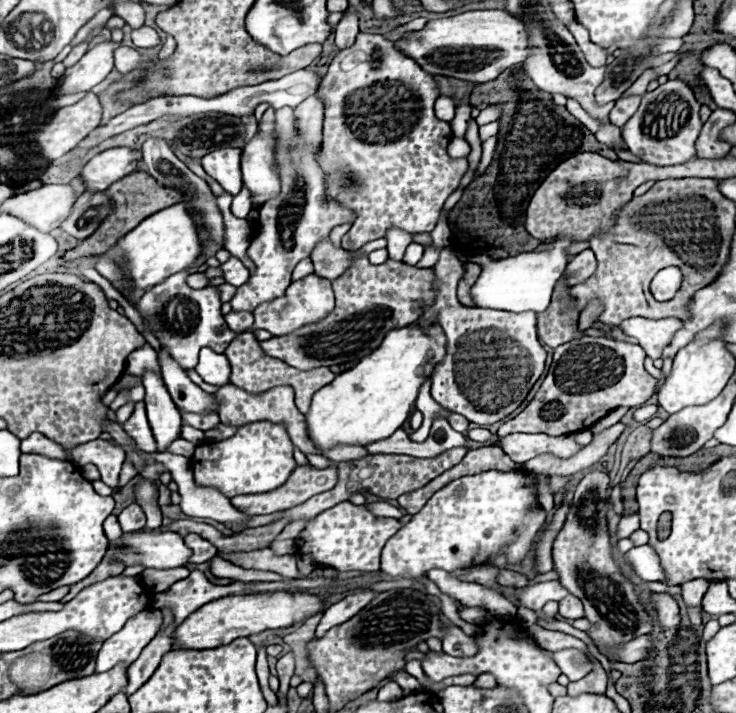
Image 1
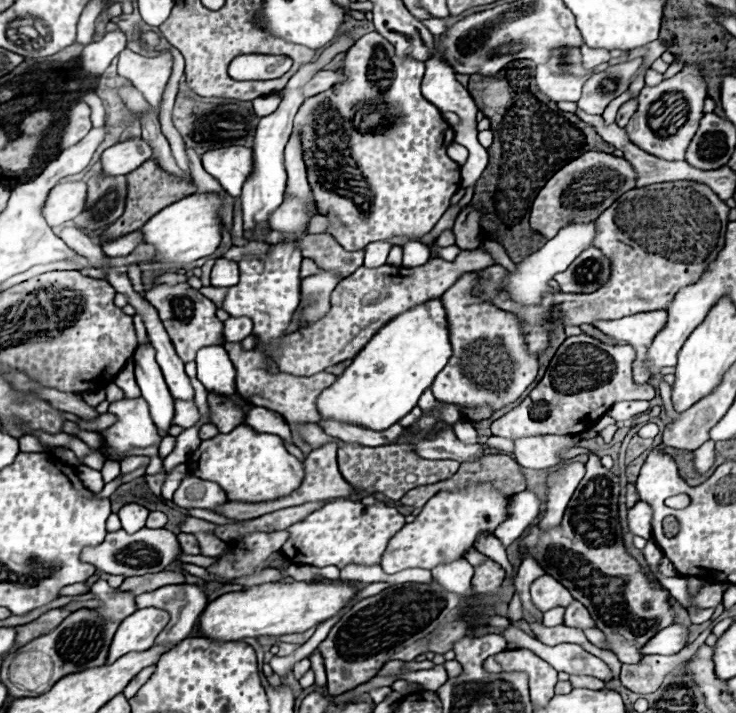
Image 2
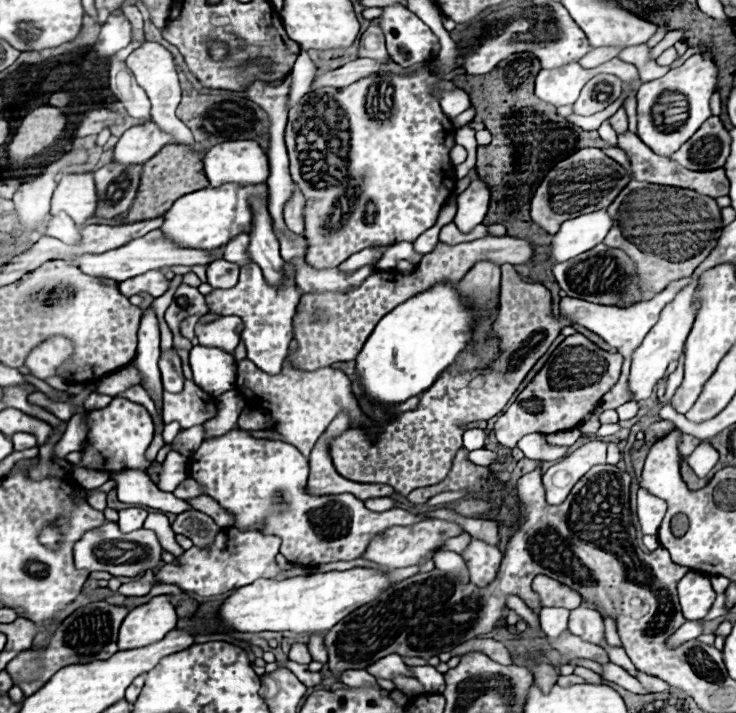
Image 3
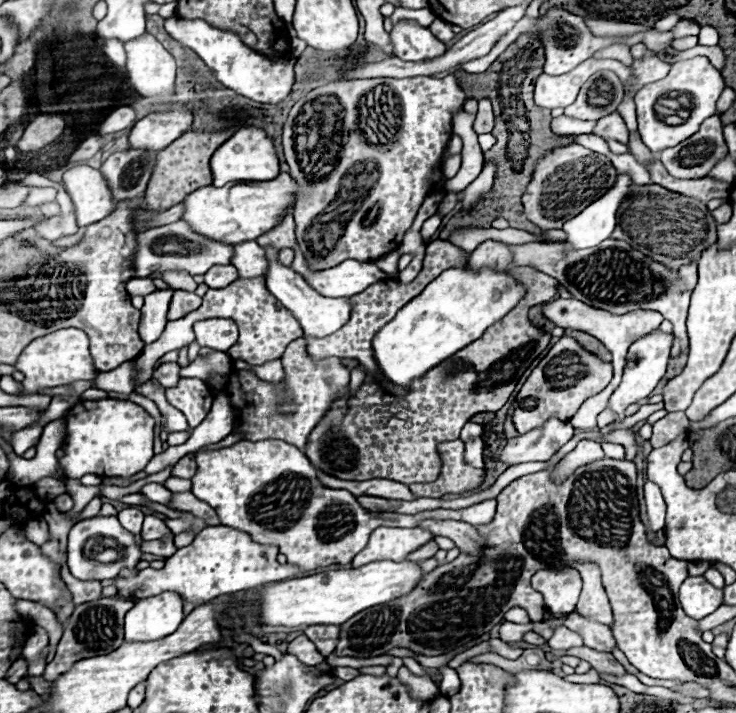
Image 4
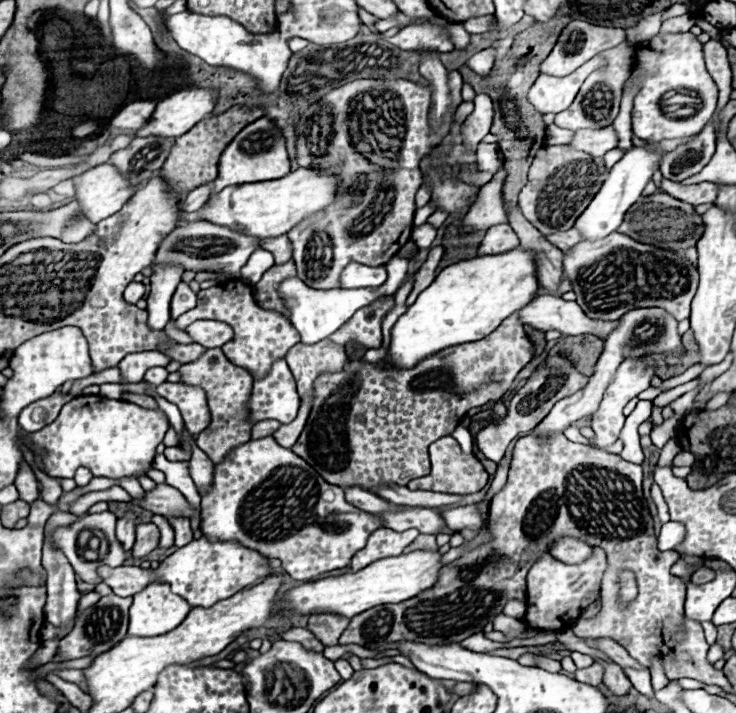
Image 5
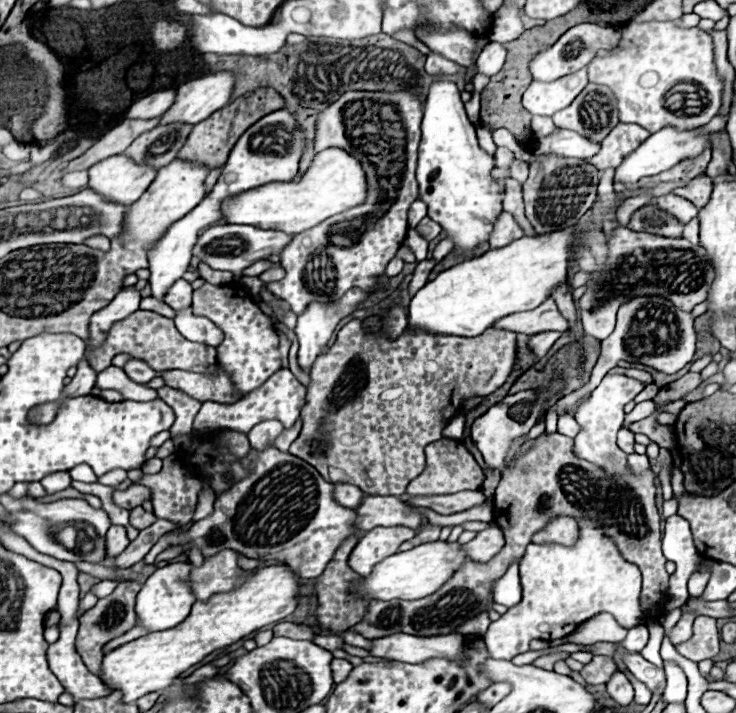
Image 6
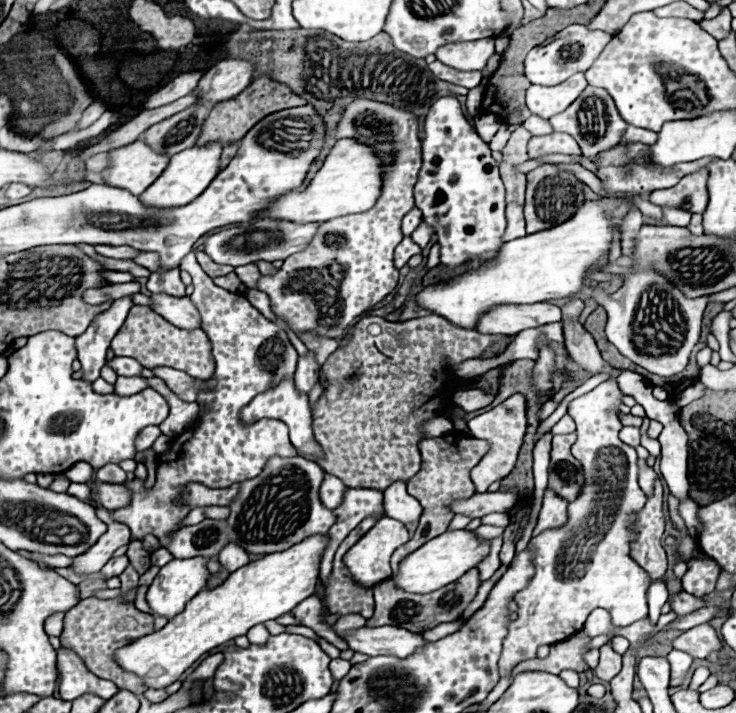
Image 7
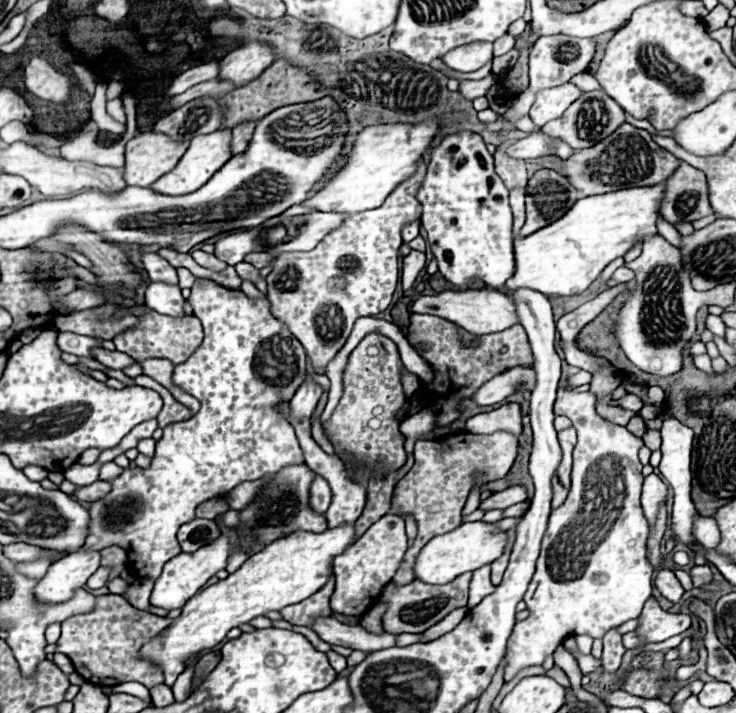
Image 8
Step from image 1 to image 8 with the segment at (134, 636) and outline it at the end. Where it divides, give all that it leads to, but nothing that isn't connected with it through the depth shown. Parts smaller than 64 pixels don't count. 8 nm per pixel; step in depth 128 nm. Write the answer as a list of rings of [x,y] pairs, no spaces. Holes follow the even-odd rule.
[[[220,536],[216,542],[202,546],[200,550],[196,550],[194,554],[178,554],[172,560],[168,560],[164,564],[162,574],[158,576],[152,596],[150,596],[150,604],[156,608],[164,608],[164,610],[176,610],[182,608],[184,602],[188,602],[194,594],[198,594],[202,590],[202,586],[220,570],[226,568],[226,560],[230,554],[230,544],[226,536]]]

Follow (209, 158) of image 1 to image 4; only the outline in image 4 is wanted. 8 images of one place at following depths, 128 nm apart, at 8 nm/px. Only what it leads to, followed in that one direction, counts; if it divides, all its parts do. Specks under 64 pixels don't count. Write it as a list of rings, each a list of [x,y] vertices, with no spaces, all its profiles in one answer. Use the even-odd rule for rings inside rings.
[[[248,126],[248,128],[240,128],[212,154],[210,170],[212,170],[212,186],[224,186],[226,182],[272,180],[280,174],[280,164],[272,146],[272,138],[268,138],[264,130]]]

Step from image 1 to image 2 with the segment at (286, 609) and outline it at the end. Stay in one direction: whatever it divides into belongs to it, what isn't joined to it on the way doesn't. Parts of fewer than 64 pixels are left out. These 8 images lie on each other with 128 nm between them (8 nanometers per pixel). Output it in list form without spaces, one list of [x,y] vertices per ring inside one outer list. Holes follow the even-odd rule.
[[[338,580],[328,582],[268,582],[252,586],[244,592],[228,592],[212,600],[202,616],[198,618],[198,632],[202,638],[216,642],[236,642],[242,638],[256,636],[284,636],[306,632],[318,626],[326,618],[336,616],[358,592],[356,586],[338,584]]]

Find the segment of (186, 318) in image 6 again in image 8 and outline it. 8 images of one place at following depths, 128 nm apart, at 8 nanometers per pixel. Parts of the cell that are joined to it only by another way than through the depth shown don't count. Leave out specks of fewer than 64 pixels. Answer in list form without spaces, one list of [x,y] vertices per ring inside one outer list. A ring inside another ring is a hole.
[[[152,282],[146,288],[146,306],[156,310],[158,314],[172,316],[172,318],[182,318],[184,314],[184,298],[180,294],[178,286],[162,284],[162,282]]]

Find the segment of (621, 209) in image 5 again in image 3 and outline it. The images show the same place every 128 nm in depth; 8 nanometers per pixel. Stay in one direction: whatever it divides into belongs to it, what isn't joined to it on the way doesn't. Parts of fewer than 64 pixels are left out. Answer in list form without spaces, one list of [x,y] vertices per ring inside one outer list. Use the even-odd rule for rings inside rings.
[[[596,210],[564,222],[550,244],[550,262],[552,264],[566,262],[594,248],[604,240],[610,226],[612,220],[606,214],[606,210]]]

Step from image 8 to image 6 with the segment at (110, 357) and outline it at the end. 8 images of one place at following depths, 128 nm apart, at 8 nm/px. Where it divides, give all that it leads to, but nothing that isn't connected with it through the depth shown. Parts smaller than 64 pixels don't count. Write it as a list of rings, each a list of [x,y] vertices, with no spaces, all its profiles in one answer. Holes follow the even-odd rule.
[[[132,360],[132,362],[128,362],[128,364],[124,366],[124,372],[128,374],[130,380],[134,380],[134,382],[138,382],[138,384],[146,384],[146,382],[150,382],[152,378],[158,376],[158,372],[152,370],[150,366],[146,366],[146,362],[142,362],[142,360]]]

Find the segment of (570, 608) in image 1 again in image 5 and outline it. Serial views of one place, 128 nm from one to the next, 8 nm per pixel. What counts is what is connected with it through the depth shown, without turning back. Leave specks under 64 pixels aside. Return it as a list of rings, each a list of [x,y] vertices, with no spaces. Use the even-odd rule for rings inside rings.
[[[600,638],[598,642],[596,642],[596,646],[594,646],[596,650],[600,650],[600,652],[604,652],[608,658],[612,658],[616,664],[620,664],[620,666],[632,666],[632,668],[642,668],[642,664],[638,664],[634,658],[630,658],[628,656],[628,652],[620,646],[620,644],[616,644],[612,638]]]

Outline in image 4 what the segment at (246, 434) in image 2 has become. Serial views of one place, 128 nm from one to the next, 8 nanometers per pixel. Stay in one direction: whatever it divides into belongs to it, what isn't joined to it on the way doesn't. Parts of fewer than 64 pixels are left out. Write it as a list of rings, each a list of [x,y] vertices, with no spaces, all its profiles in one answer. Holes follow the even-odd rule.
[[[242,440],[226,448],[204,450],[196,456],[198,470],[192,476],[192,494],[208,502],[220,516],[224,526],[234,530],[248,532],[258,544],[276,544],[280,552],[288,558],[290,564],[296,564],[304,570],[316,570],[332,564],[350,564],[352,558],[366,546],[372,530],[378,526],[398,526],[414,528],[422,520],[462,520],[472,526],[488,524],[494,518],[496,500],[486,500],[464,510],[424,510],[422,514],[396,514],[396,512],[368,512],[348,490],[330,490],[324,488],[316,478],[316,468],[312,462],[296,448],[282,440]]]

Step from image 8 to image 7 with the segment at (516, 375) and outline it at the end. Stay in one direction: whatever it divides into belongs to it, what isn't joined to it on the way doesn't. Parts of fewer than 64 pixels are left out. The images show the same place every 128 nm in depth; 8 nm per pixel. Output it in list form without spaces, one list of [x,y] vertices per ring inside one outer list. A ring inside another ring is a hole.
[[[478,388],[460,390],[460,392],[454,394],[454,404],[456,404],[456,406],[462,406],[466,412],[484,408],[484,406],[488,406],[492,400],[494,400],[494,394],[486,394],[486,392],[482,392],[482,390],[478,390]]]

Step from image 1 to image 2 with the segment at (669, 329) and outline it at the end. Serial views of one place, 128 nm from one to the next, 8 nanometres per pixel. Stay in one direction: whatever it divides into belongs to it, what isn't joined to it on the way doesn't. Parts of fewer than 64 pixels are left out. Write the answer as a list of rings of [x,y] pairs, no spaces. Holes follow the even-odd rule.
[[[656,310],[656,312],[642,312],[642,314],[624,316],[618,320],[594,322],[594,326],[600,328],[608,336],[614,336],[618,340],[632,344],[638,352],[638,362],[636,362],[638,372],[634,372],[634,376],[638,376],[640,380],[648,380],[650,372],[648,372],[648,368],[644,368],[644,360],[648,358],[650,342],[666,326],[666,320],[668,320],[668,314],[664,310]]]

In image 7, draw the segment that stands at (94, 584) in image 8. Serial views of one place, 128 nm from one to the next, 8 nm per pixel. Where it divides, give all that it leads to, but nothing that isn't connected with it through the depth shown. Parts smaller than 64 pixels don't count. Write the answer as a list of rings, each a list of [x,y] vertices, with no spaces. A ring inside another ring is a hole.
[[[124,554],[124,556],[116,556],[116,558],[112,558],[112,560],[102,568],[102,574],[104,574],[106,578],[120,576],[120,574],[126,570],[128,564],[130,564],[130,562],[128,562],[128,556],[126,556],[126,554]]]

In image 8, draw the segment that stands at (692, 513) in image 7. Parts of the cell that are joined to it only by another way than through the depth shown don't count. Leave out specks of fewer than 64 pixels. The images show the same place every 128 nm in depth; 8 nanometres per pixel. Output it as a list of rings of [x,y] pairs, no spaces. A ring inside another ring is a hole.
[[[698,516],[694,520],[694,538],[700,546],[704,548],[714,548],[720,542],[720,532],[716,526],[714,518],[706,518],[706,516]]]

